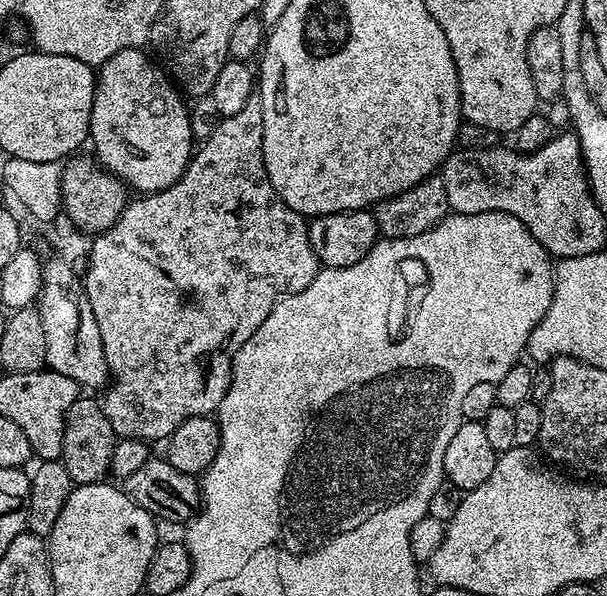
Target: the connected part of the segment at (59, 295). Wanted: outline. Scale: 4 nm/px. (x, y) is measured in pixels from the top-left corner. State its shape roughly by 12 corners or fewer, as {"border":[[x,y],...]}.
{"border":[[43,262],[47,368],[85,390],[110,381],[81,274]]}

